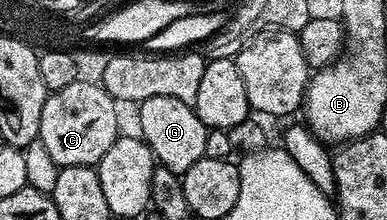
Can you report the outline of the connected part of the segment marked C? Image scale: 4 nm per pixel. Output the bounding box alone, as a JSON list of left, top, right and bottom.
[39,78,118,168]

